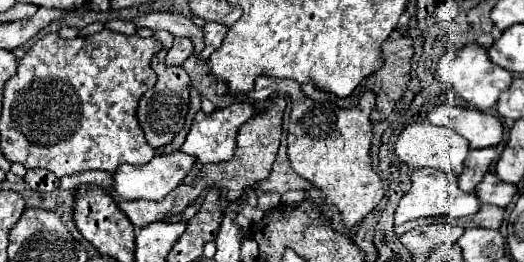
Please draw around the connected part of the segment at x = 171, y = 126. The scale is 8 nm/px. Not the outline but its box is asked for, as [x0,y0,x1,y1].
[138,49,190,149]

